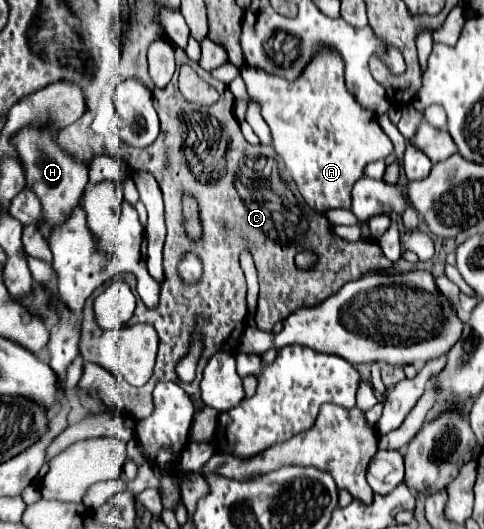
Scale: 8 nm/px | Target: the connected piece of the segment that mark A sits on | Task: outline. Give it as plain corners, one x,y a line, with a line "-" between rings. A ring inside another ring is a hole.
320,50
306,66
306,70
300,74
300,78
294,82
288,82
284,78
266,74
264,70
256,70
250,66
240,68
240,76
246,82
248,94
262,106
262,118
266,120
272,132
272,148
284,160
306,204
318,212
326,212
334,208
348,210
352,204
352,196
350,196
352,186
364,174
364,166
392,154
392,140
380,128
376,114
372,110
362,110
356,98
346,90
342,66
344,62
342,58
338,58
336,52

